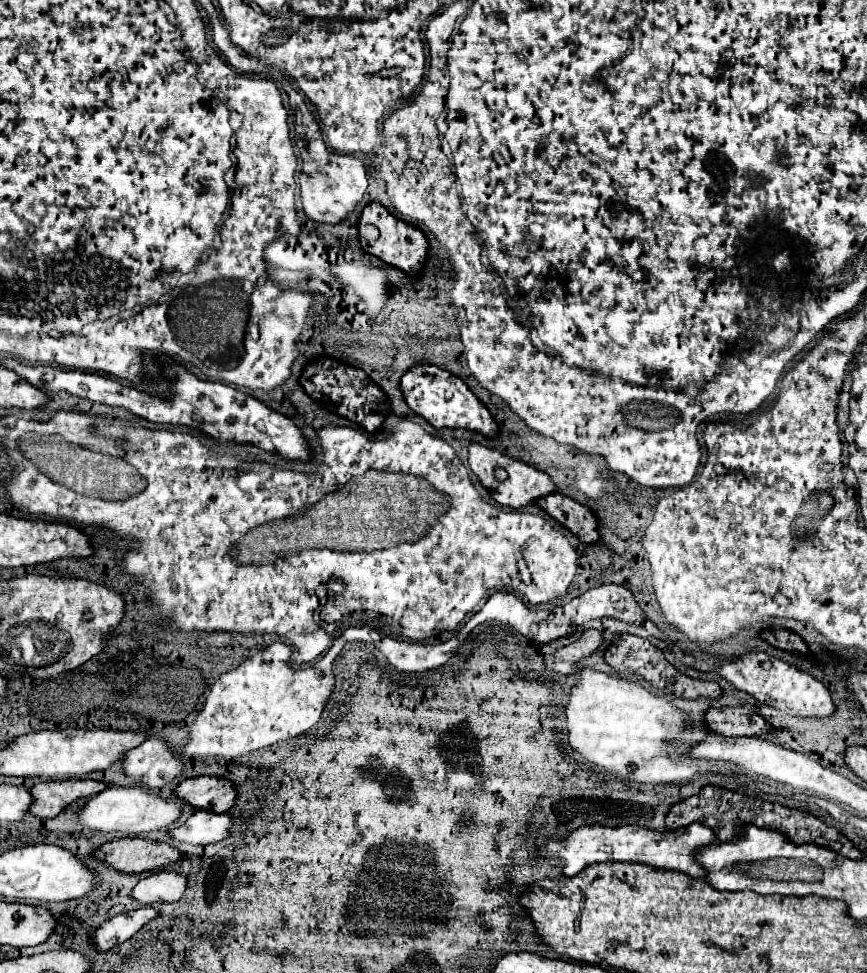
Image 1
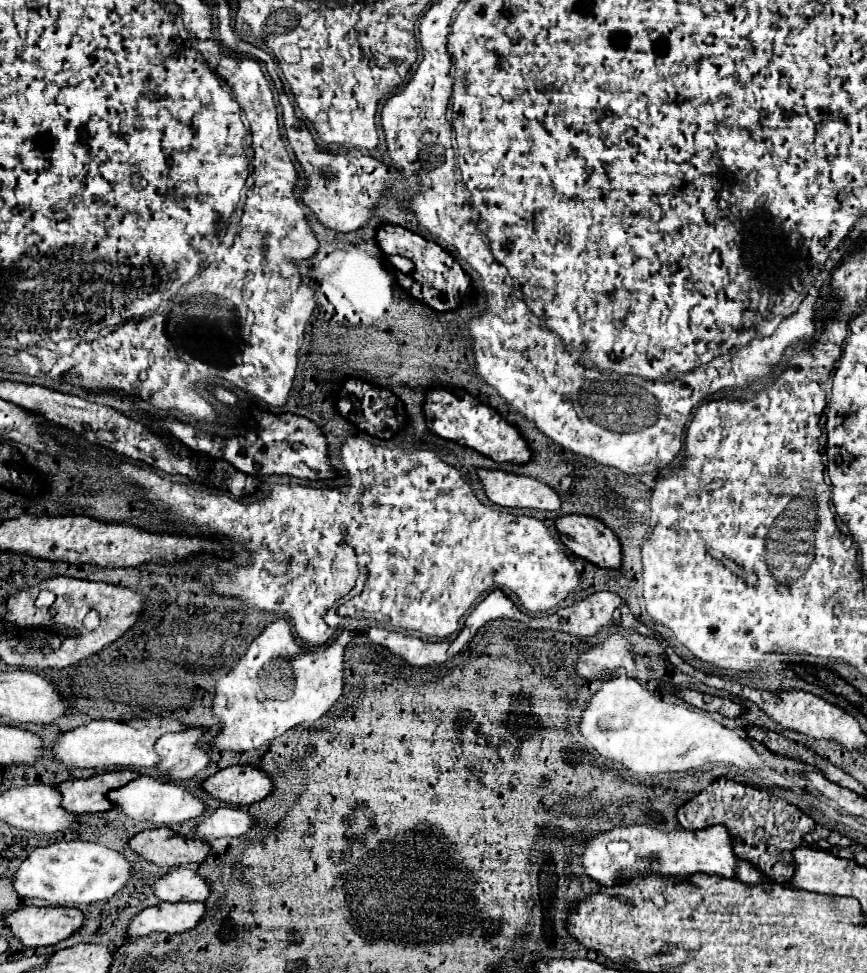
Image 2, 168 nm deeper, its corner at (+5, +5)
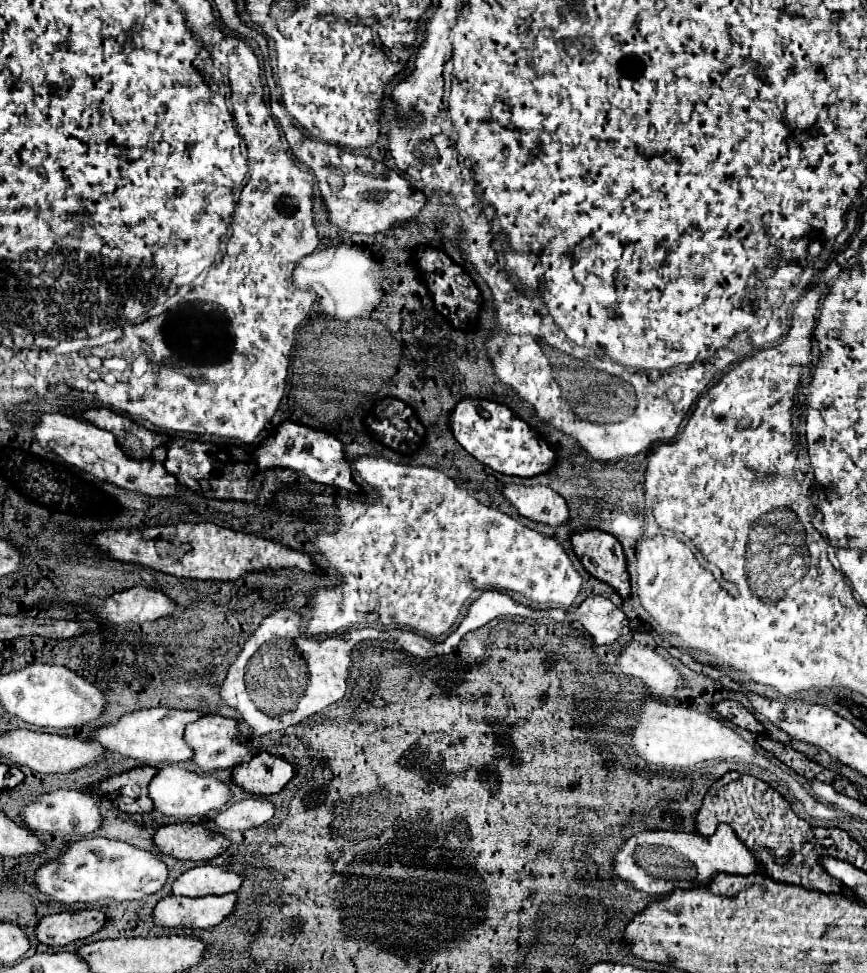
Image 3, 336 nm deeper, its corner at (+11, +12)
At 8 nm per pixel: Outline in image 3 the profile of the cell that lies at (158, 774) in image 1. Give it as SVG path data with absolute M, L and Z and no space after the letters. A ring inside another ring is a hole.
M206 715L200 717L198 721L190 723L186 727L186 743L194 749L194 763L196 767L200 767L202 771L214 771L214 769L228 769L228 767L236 767L240 763L250 761L252 755L258 755L260 749L242 743L240 741L240 727L236 719L226 719L220 715Z

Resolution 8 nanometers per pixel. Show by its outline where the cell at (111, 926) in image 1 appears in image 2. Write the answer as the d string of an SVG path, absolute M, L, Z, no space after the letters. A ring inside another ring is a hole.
M160 902L136 914L128 924L126 934L128 936L144 936L152 932L178 934L194 928L202 918L202 914L204 914L202 902L180 902L180 904Z

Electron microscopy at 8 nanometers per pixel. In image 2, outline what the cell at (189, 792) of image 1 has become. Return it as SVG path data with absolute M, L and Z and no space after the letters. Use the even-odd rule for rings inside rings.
M230 766L206 778L202 782L202 790L220 802L250 806L252 802L258 802L270 794L272 782L254 766Z

